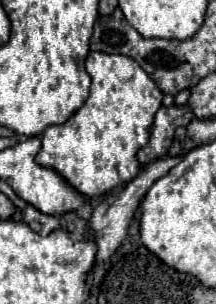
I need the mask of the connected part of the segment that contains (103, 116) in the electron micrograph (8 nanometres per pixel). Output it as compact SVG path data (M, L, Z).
M90 52L86 70L92 78L88 100L64 124L48 126L42 132L42 150L36 162L54 168L78 192L94 198L118 184L126 184L138 174L136 152L148 144L154 116L162 106L162 92L128 56Z

